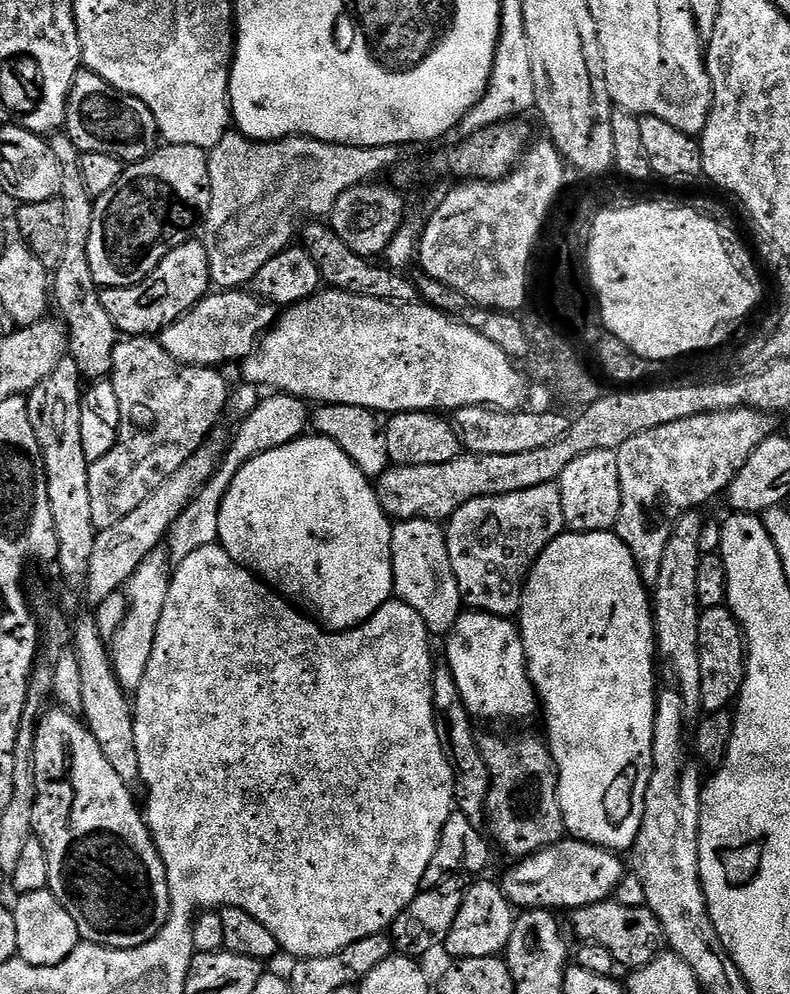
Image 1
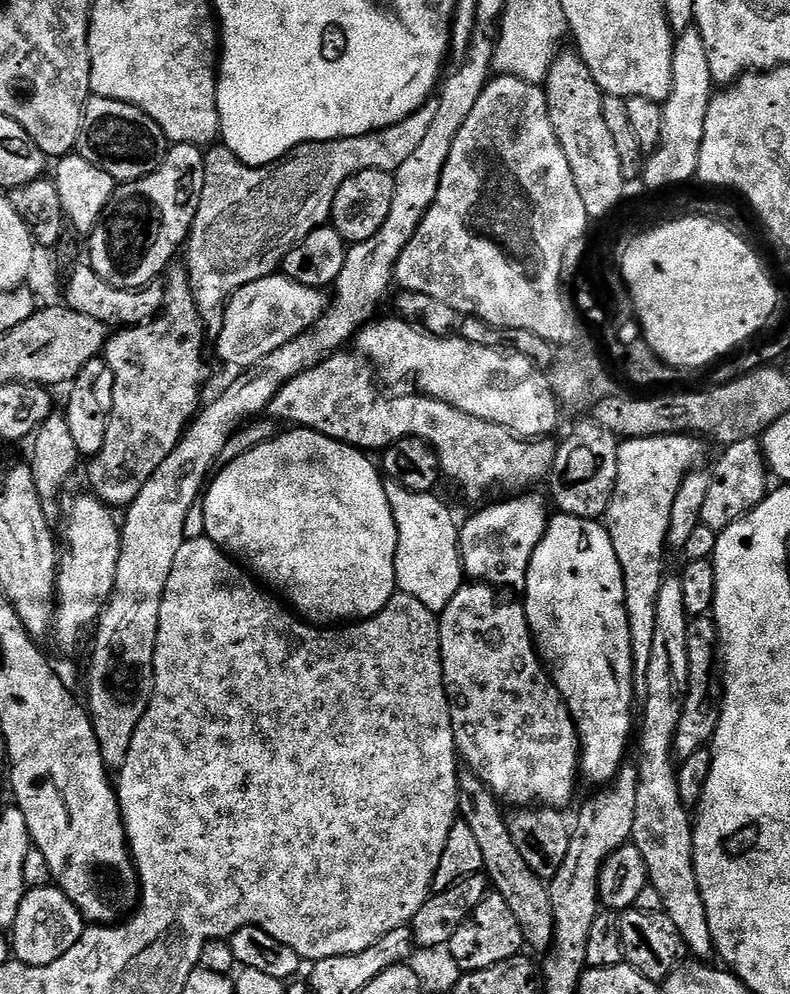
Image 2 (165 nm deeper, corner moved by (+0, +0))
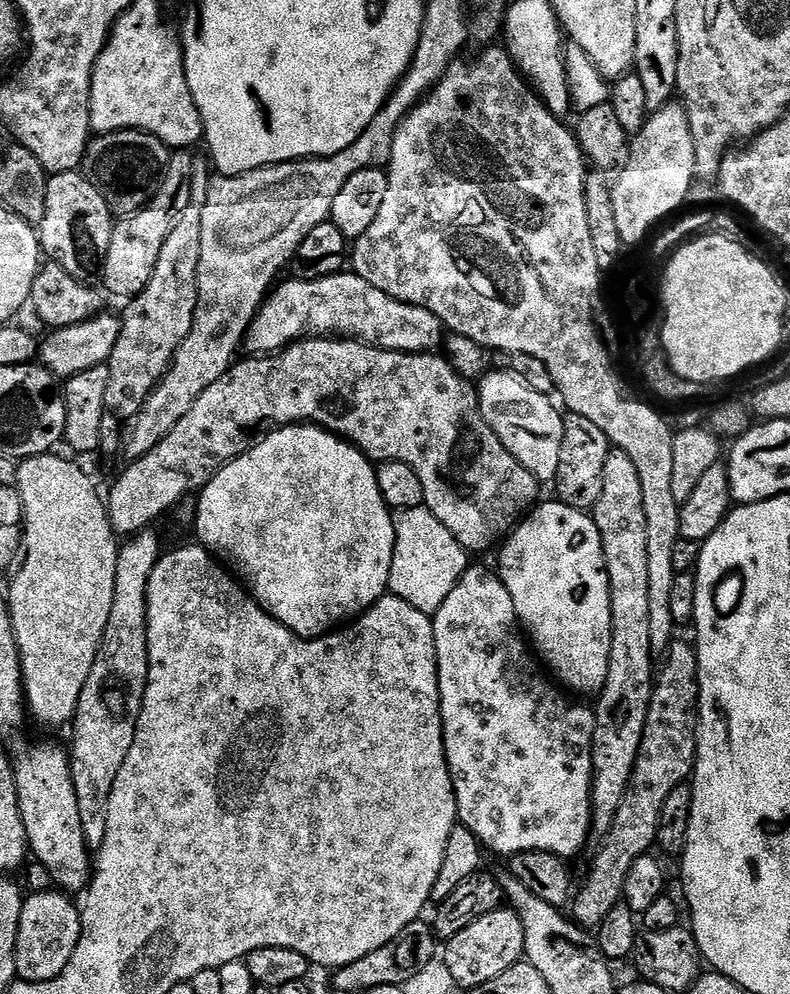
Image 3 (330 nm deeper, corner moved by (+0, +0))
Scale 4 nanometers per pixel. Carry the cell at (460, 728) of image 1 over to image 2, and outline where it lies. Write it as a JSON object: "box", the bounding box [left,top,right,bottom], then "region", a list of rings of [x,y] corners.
{"box":[458,770,556,954],"region":[[[467,770],[460,772],[460,811],[458,816],[459,819],[466,822],[466,826],[470,826],[470,830],[474,833],[478,846],[482,850],[484,872],[495,895],[506,898],[506,906],[510,906],[510,910],[514,910],[514,918],[518,918],[518,922],[522,926],[527,947],[529,949],[537,948],[540,954],[547,953],[552,947],[552,937],[556,935],[554,910],[550,906],[547,883],[540,880],[538,874],[534,874],[534,870],[530,870],[530,866],[526,866],[526,858],[522,858],[522,854],[518,854],[518,846],[514,846],[514,838],[510,838],[505,809],[496,799],[496,795],[489,790],[486,782],[482,782],[482,778],[478,778],[474,773]]]}

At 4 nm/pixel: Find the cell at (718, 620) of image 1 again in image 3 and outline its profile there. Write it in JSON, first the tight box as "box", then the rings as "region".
{"box":[570,640,701,930],"region":[[[679,640],[667,649],[664,669],[661,672],[659,669],[654,680],[650,714],[646,718],[638,762],[632,771],[631,789],[616,811],[612,829],[603,837],[604,845],[588,872],[584,889],[575,893],[570,904],[571,919],[588,930],[599,929],[600,923],[614,910],[614,906],[624,900],[630,868],[638,862],[638,858],[649,855],[657,843],[666,798],[670,798],[679,784],[689,783],[696,771],[696,745],[701,725],[700,663],[696,660],[695,647],[689,641],[687,644]]]}

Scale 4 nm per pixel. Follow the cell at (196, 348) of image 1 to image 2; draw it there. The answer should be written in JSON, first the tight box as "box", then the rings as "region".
{"box":[216,274,326,370],"region":[[[283,274],[250,282],[238,289],[223,309],[224,321],[220,324],[216,352],[226,363],[233,364],[236,370],[246,369],[313,328],[325,307],[326,296],[321,289],[302,286]]]}

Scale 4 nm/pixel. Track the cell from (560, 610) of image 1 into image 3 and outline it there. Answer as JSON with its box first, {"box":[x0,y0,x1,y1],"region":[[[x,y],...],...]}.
{"box":[498,498,612,694],"region":[[[553,498],[549,504],[537,503],[512,529],[506,543],[499,549],[498,571],[515,600],[523,627],[530,633],[534,644],[536,639],[535,647],[544,651],[553,670],[569,684],[567,687],[573,693],[596,694],[604,687],[610,670],[612,582],[608,577],[608,559],[604,555],[604,535],[599,523],[588,515],[585,509],[559,498]]]}

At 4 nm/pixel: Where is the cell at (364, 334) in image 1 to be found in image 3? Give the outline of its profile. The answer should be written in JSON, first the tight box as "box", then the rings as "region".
{"box":[478,371,566,481],"region":[[[485,371],[478,380],[480,413],[492,427],[494,434],[498,434],[505,447],[536,475],[537,480],[555,481],[560,470],[560,459],[564,453],[566,416],[556,409],[555,402],[542,389],[535,388],[540,386],[525,376],[520,372]]]}

